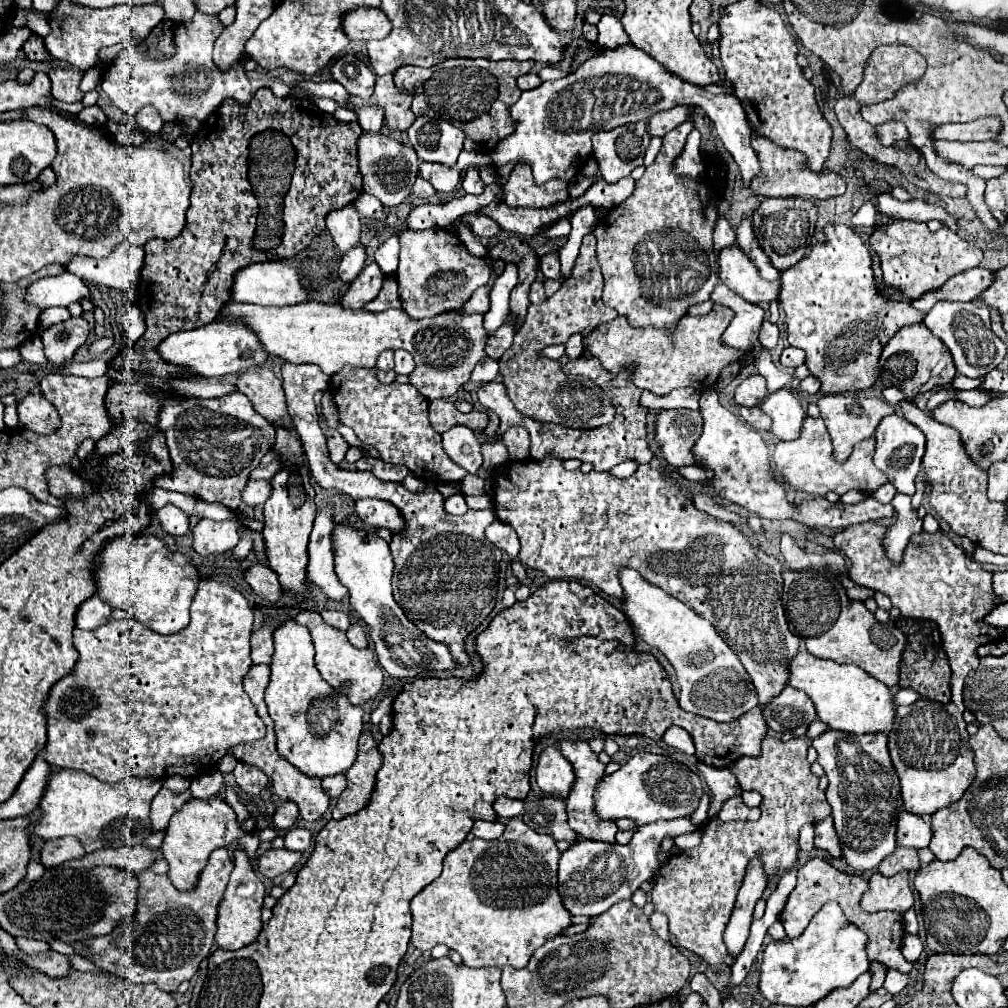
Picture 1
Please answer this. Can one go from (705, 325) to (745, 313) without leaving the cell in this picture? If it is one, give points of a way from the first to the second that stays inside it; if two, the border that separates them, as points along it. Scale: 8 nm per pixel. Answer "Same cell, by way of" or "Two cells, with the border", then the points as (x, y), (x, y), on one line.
Two cells, with the border (715, 304), (728, 307), (733, 312), (732, 321), (722, 334), (721, 341), (726, 346), (743, 352), (745, 357)

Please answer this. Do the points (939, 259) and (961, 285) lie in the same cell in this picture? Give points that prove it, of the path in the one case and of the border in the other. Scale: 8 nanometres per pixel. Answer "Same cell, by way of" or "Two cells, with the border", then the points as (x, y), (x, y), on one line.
Two cells, with the border (911, 301), (920, 298), (920, 296), (923, 296), (930, 290), (940, 289), (948, 280), (951, 280), (958, 274), (979, 267)

